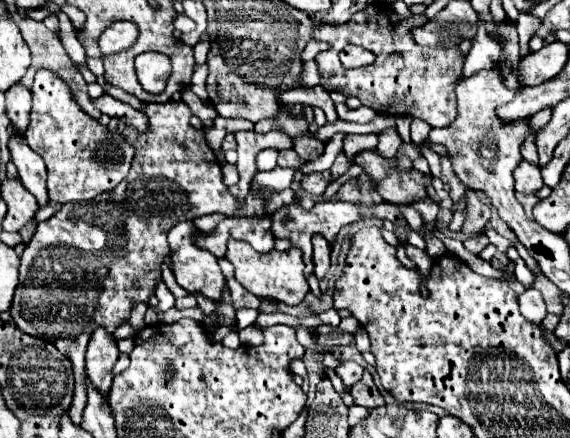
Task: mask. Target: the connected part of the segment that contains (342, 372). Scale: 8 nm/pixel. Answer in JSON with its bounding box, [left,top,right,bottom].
[335,360,363,386]

